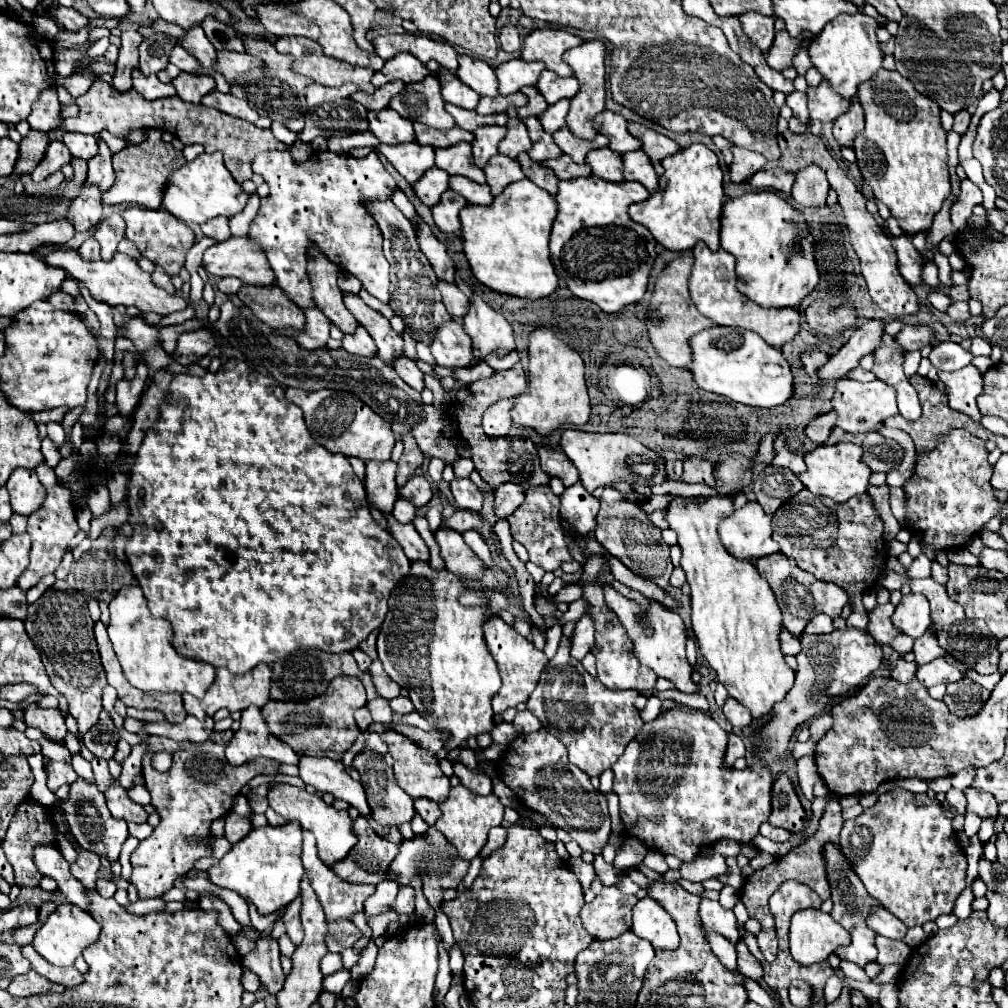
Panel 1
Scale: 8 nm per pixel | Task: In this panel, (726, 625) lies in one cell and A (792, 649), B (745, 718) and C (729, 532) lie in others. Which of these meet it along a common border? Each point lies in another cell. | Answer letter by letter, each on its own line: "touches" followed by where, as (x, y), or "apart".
A: touches (779, 642)
B: touches (743, 706)
C: touches (724, 546)

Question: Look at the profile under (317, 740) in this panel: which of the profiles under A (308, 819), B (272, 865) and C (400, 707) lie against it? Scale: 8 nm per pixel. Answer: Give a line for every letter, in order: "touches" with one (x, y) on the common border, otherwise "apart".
A: apart
B: apart
C: apart

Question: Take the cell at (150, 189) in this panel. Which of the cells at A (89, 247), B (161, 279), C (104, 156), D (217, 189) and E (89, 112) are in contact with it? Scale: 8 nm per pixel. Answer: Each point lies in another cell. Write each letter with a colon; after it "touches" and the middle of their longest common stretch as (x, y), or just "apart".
A: apart
B: apart
C: touches (113, 174)
D: touches (167, 182)
E: touches (155, 129)

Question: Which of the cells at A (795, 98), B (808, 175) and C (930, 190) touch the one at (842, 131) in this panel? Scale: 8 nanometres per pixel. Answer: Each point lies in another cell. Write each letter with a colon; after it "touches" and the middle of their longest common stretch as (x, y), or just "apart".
A: apart
B: apart
C: touches (864, 120)

